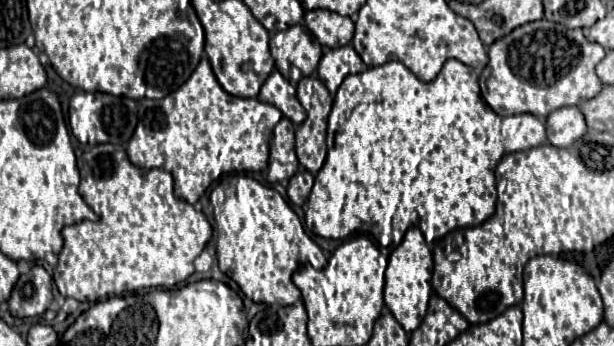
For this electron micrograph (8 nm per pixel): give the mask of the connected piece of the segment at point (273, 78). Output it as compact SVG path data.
M276 69L270 73L266 83L262 85L258 99L262 103L270 103L278 107L284 113L284 117L288 117L294 125L300 125L306 119L306 111L296 97L296 89Z

